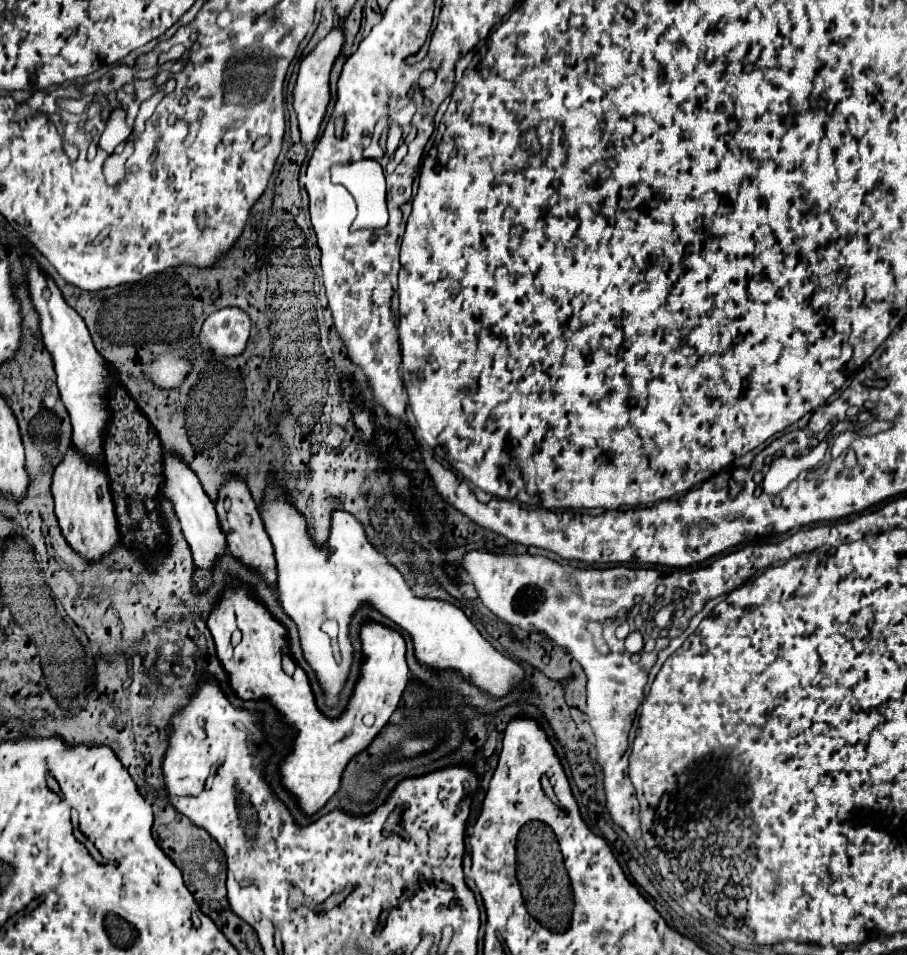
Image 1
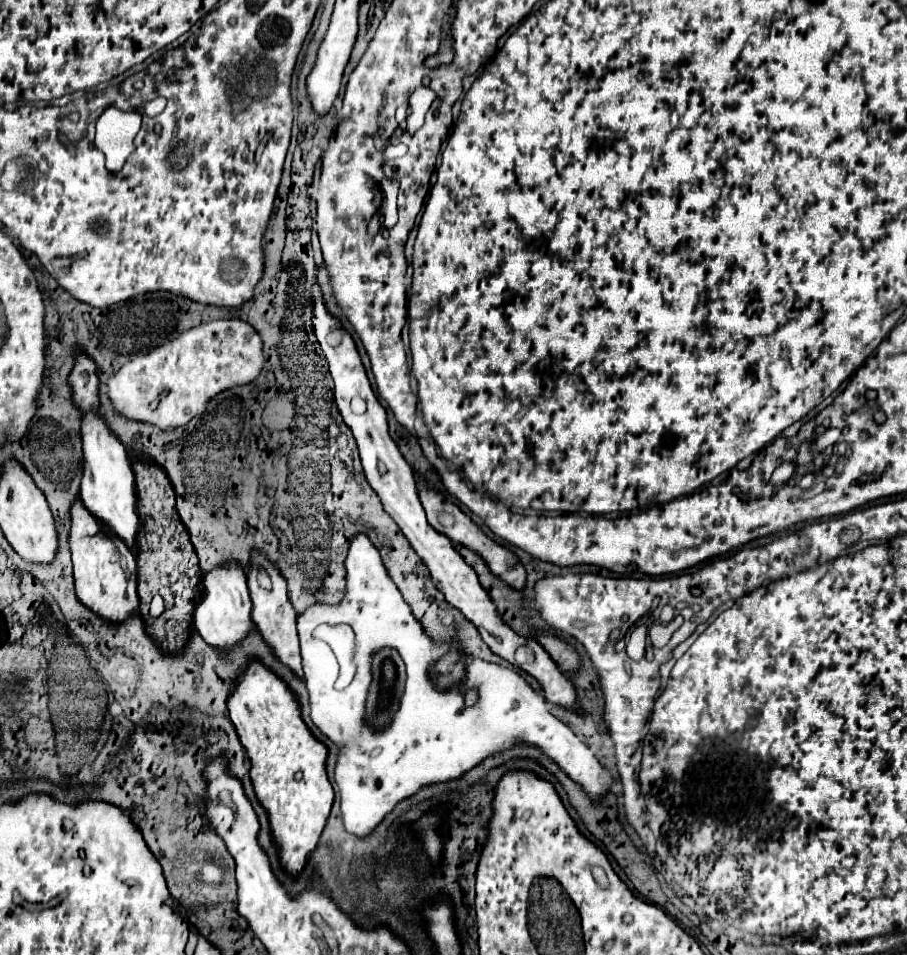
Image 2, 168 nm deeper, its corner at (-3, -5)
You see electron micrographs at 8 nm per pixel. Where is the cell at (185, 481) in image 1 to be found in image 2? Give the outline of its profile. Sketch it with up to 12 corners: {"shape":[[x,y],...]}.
{"shape":[[237,563],[203,575],[199,635],[219,653],[255,627]]}

